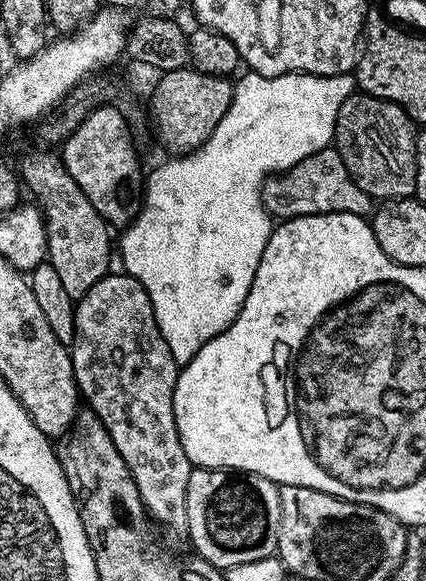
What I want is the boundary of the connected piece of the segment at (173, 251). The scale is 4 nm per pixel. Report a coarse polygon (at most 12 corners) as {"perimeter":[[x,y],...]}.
{"perimeter":[[246,71],[120,233],[178,366],[275,227],[270,176],[330,147],[354,77]]}

